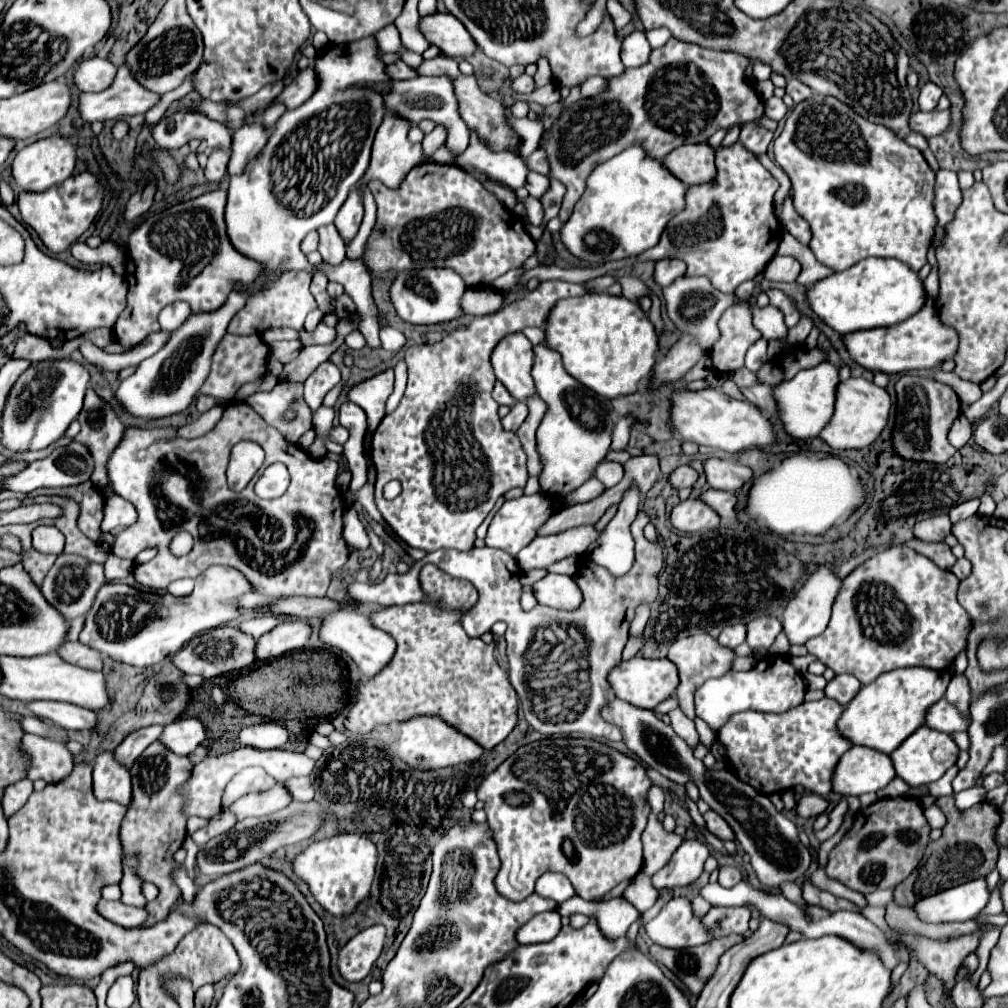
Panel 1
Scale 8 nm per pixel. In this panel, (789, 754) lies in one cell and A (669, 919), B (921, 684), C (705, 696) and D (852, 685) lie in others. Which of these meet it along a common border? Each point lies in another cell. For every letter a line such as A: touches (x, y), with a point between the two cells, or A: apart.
A: apart
B: touches (839, 729)
C: touches (760, 712)
D: touches (835, 700)

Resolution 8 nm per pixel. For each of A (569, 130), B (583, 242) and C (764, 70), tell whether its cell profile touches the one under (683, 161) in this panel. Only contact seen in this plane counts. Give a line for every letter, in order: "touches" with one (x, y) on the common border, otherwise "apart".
A: touches (682, 146)
B: touches (674, 174)
C: apart

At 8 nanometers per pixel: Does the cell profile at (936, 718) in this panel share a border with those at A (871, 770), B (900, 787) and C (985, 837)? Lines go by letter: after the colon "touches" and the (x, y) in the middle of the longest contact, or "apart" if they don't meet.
A: apart
B: apart
C: apart

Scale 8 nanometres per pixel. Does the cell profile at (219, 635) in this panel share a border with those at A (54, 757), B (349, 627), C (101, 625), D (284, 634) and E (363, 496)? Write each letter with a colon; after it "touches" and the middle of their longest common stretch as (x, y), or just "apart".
A: apart
B: apart
C: touches (203, 633)
D: touches (255, 651)
E: apart

